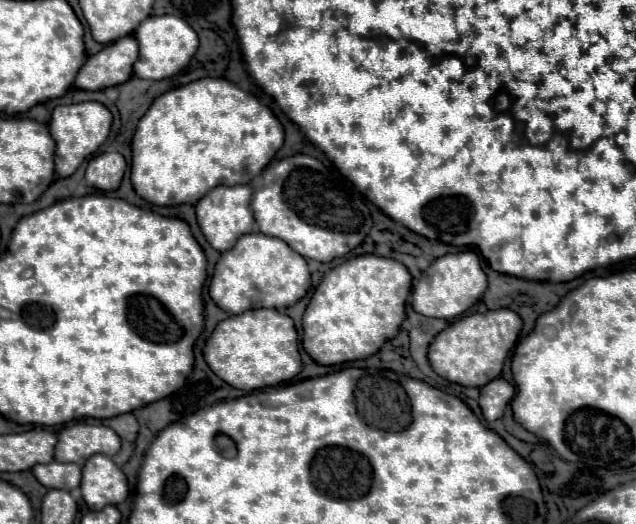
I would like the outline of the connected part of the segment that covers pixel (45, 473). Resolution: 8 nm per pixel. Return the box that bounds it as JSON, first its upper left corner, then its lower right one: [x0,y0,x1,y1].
[32,462,80,490]

